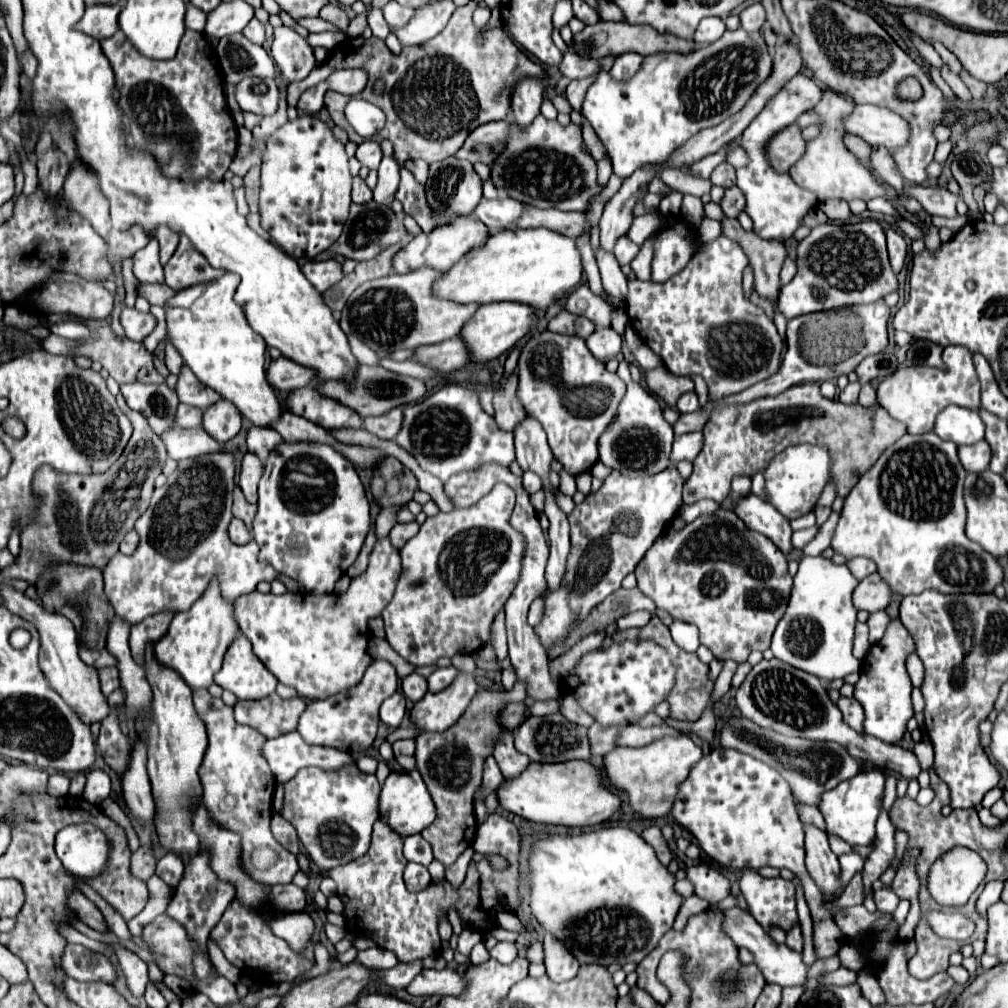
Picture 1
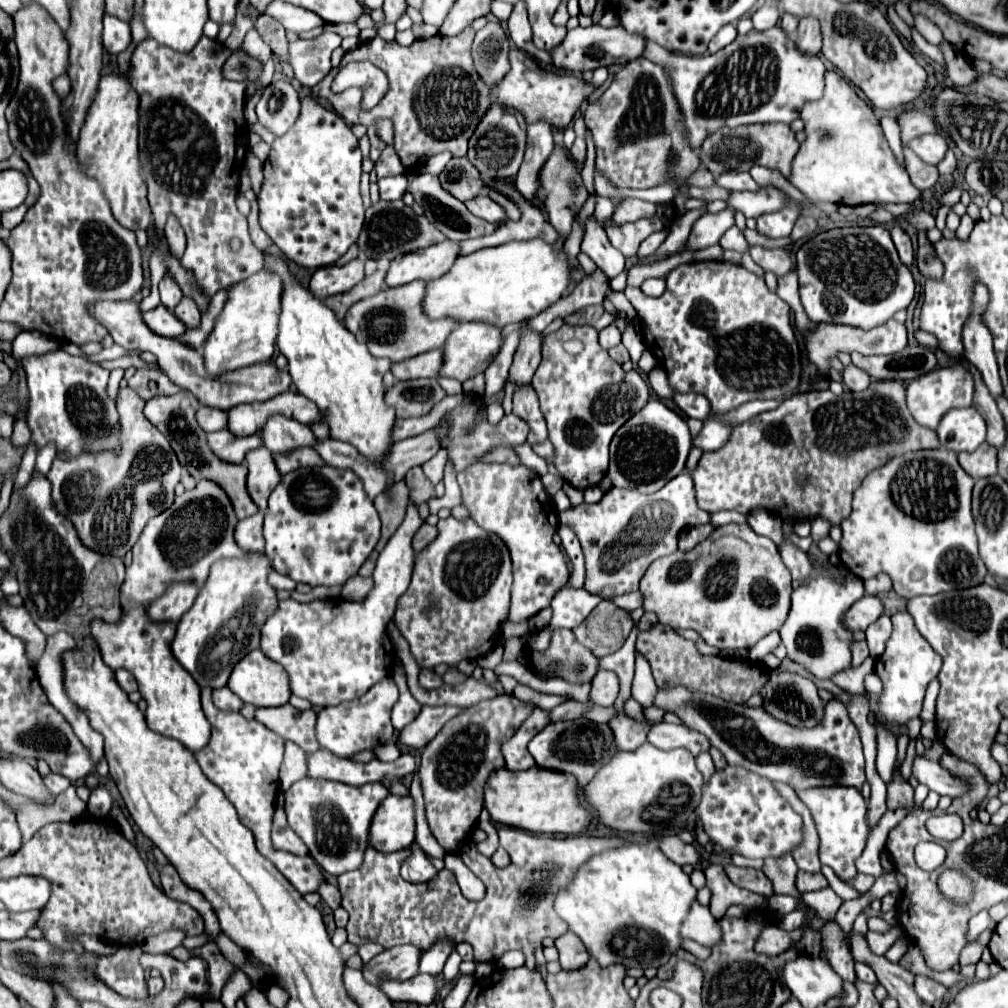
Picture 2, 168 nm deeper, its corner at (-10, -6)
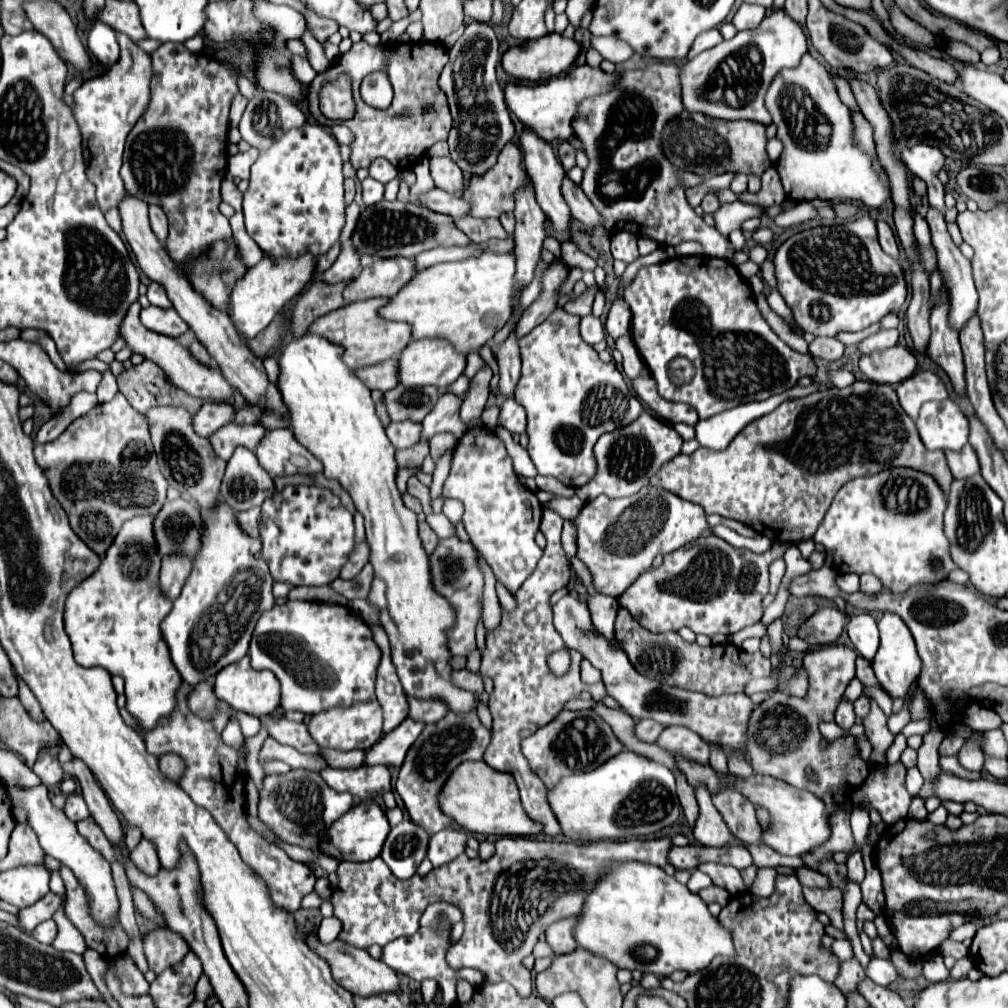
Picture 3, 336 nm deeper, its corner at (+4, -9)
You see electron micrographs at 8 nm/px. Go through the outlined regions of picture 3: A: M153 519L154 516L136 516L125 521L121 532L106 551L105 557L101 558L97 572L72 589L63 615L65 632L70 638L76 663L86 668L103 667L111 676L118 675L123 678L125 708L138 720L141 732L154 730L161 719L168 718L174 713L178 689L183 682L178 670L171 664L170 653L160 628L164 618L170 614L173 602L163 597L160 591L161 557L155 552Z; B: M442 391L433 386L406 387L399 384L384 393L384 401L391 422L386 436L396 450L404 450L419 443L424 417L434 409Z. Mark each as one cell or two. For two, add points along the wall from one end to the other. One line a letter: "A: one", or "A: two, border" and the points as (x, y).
A: one
B: two, border (391, 422), (407, 419), (420, 422)

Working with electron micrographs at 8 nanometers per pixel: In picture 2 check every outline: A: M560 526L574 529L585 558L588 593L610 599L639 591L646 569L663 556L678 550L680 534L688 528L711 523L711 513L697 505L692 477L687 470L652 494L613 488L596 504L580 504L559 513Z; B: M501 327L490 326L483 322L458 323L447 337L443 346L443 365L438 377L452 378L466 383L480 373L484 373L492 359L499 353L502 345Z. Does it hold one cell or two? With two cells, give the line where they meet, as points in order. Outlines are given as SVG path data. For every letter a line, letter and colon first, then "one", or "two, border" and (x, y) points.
A: one
B: one

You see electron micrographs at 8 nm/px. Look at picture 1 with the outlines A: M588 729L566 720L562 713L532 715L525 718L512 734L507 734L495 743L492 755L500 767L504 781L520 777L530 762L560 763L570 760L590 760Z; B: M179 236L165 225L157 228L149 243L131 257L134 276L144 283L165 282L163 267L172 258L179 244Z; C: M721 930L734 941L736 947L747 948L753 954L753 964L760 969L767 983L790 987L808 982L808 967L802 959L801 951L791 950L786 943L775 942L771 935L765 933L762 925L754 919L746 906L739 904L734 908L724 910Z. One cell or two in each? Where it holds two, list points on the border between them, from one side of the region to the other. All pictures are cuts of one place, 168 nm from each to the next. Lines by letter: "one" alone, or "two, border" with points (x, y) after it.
A: two, border (512, 734), (512, 743), (515, 749), (531, 761)
B: two, border (154, 235), (158, 242), (158, 261), (163, 266)
C: one

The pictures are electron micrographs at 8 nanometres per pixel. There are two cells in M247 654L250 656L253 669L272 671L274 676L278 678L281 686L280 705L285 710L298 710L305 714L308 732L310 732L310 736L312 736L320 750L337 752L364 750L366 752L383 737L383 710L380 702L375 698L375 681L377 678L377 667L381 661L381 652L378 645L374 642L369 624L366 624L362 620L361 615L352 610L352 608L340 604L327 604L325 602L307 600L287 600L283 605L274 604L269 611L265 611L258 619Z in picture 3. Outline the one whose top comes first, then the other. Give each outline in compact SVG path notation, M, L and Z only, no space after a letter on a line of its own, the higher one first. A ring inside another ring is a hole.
M287 600L283 605L274 604L269 611L265 611L258 619L247 654L250 656L253 669L272 671L274 676L278 678L281 686L280 705L285 710L301 711L306 718L322 710L331 709L331 707L347 707L353 705L354 702L368 701L371 698L375 698L375 681L377 678L377 667L381 661L381 652L378 645L374 642L369 624L366 624L362 620L361 615L347 606L307 600Z
M377 698L354 702L347 707L331 707L307 717L310 736L320 750L349 752L369 750L383 737L383 710Z

